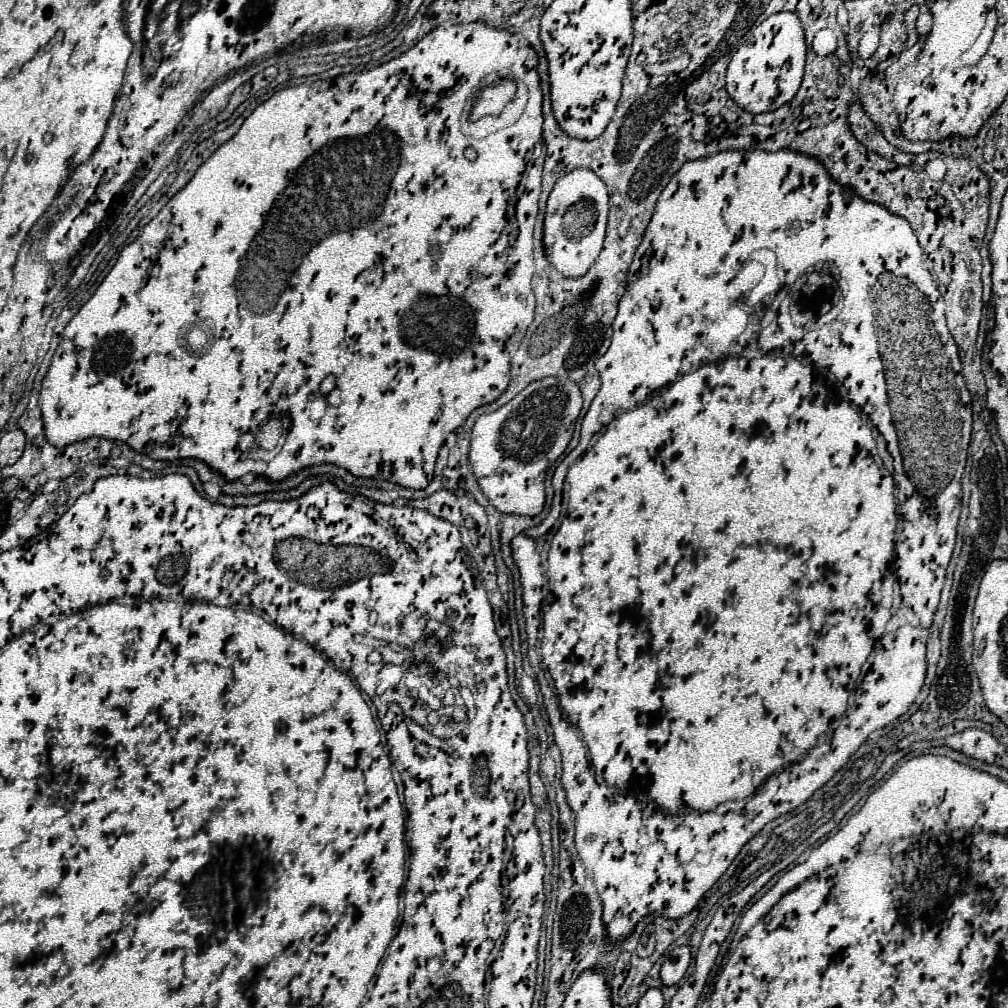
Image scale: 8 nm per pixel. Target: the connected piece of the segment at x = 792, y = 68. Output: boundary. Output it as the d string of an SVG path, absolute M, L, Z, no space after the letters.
M780 11L770 15L768 19L762 21L753 30L750 39L736 49L736 53L730 59L728 73L726 73L726 91L728 95L746 111L750 113L764 113L764 111L776 111L784 103L790 103L800 89L802 75L804 75L804 63L806 63L806 37L804 37L804 27L798 19L796 13L790 11Z

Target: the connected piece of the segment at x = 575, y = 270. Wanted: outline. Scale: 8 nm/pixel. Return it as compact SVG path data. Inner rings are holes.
M572 169L558 179L550 197L544 225L544 245L548 261L566 277L580 277L594 263L604 245L610 197L606 183L590 169Z

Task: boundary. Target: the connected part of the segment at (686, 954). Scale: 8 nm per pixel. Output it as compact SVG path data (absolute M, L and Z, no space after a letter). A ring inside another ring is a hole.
M680 945L680 947L674 947L666 957L664 957L664 963L662 963L662 969L660 969L660 979L662 983L668 987L668 985L676 985L688 965L690 965L690 959L692 959L692 949L690 945Z

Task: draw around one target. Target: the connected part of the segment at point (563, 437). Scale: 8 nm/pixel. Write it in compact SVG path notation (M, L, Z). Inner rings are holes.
M544 377L530 383L504 407L480 415L472 429L470 465L490 503L512 515L538 515L544 509L546 469L566 451L572 433L568 425L580 415L582 393L572 379Z

